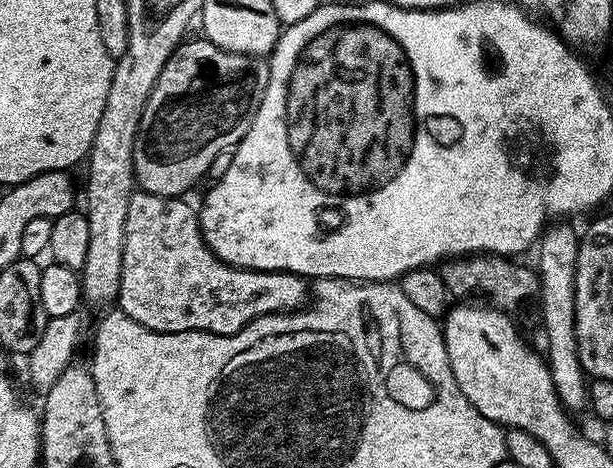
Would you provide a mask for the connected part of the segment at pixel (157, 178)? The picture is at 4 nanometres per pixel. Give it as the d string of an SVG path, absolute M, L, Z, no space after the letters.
M206 39L199 40L185 40L174 50L166 63L166 67L162 67L162 75L158 75L158 83L154 83L154 91L150 91L150 99L142 111L142 123L140 124L140 130L136 136L136 146L134 147L134 171L136 172L137 186L145 193L153 193L163 197L184 197L187 194L187 189L194 188L196 180L215 163L216 156L219 153L226 152L225 154L227 154L229 150L240 144L240 140L246 135L250 123L254 123L254 115L262 103L262 95L266 95L268 61L264 57L251 57L245 53L231 53Z

